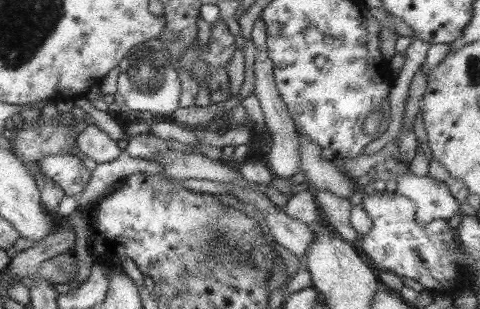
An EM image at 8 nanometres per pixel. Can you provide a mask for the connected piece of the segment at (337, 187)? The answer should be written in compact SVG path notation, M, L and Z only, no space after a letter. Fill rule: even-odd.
M295 130L298 140L299 168L303 181L311 183L311 189L317 191L329 191L338 197L349 201L355 192L353 179L341 172L332 161L322 159L321 147L317 147L311 139L302 137L300 132Z

